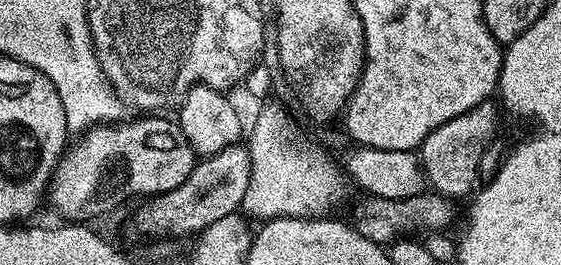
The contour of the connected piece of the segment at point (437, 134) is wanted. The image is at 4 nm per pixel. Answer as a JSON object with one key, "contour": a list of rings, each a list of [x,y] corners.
{"contour":[[[493,99],[485,100],[483,104],[477,104],[472,110],[452,118],[452,122],[444,122],[444,126],[432,130],[432,134],[424,138],[420,146],[421,168],[425,173],[425,183],[438,195],[469,197],[475,191],[479,183],[478,167],[498,132],[499,109],[496,104],[494,109],[494,104]]]}

